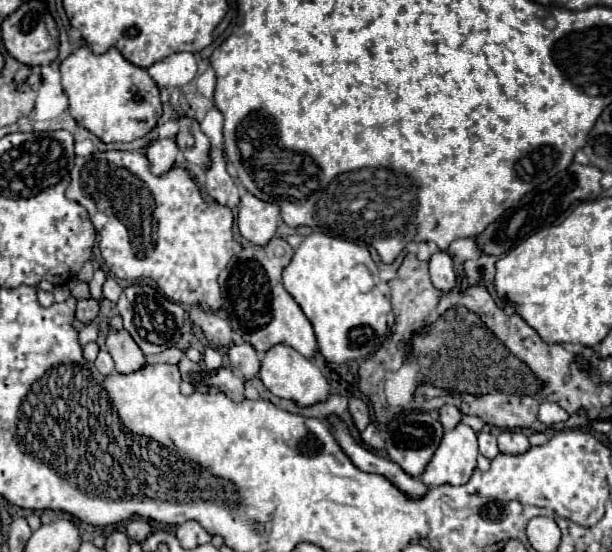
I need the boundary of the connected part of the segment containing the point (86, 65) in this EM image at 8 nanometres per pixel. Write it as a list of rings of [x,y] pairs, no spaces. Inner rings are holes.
[[[80,46],[60,62],[62,86],[70,98],[72,118],[96,134],[102,142],[132,142],[146,136],[162,114],[162,102],[156,82],[150,74],[128,62],[116,48],[106,54],[94,54]]]

